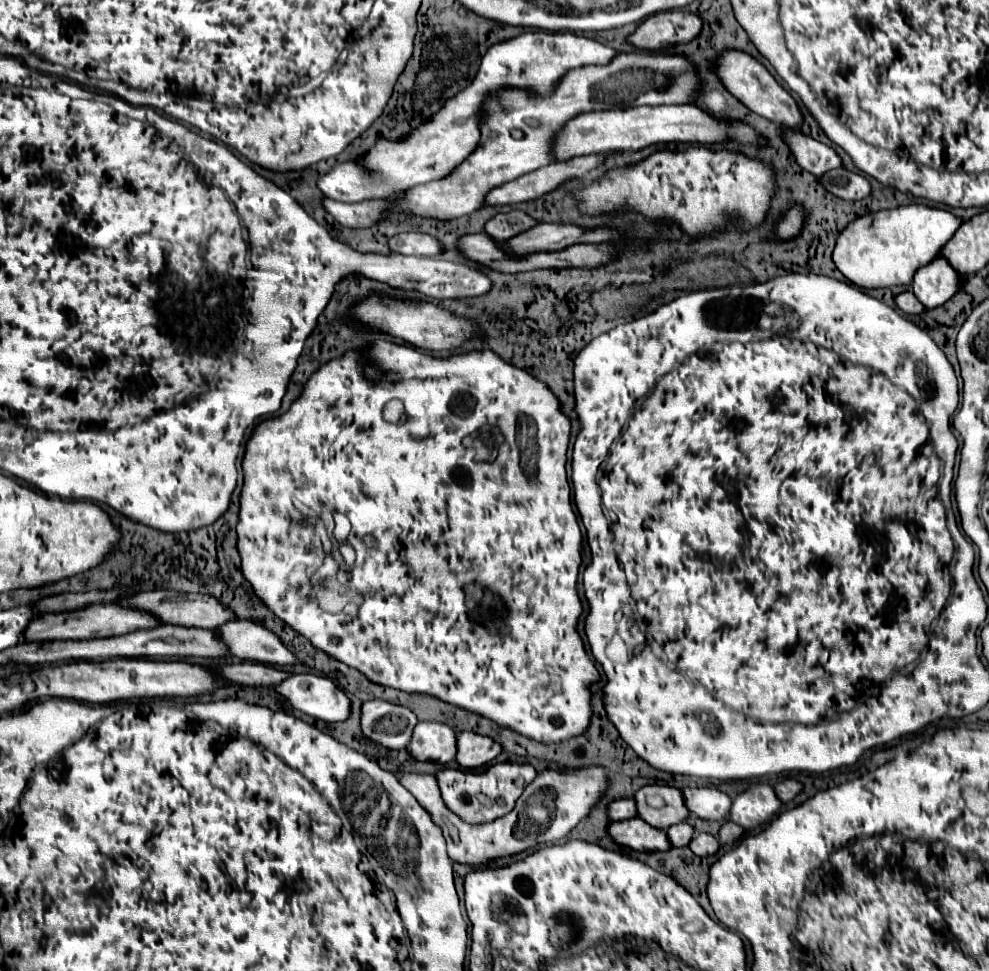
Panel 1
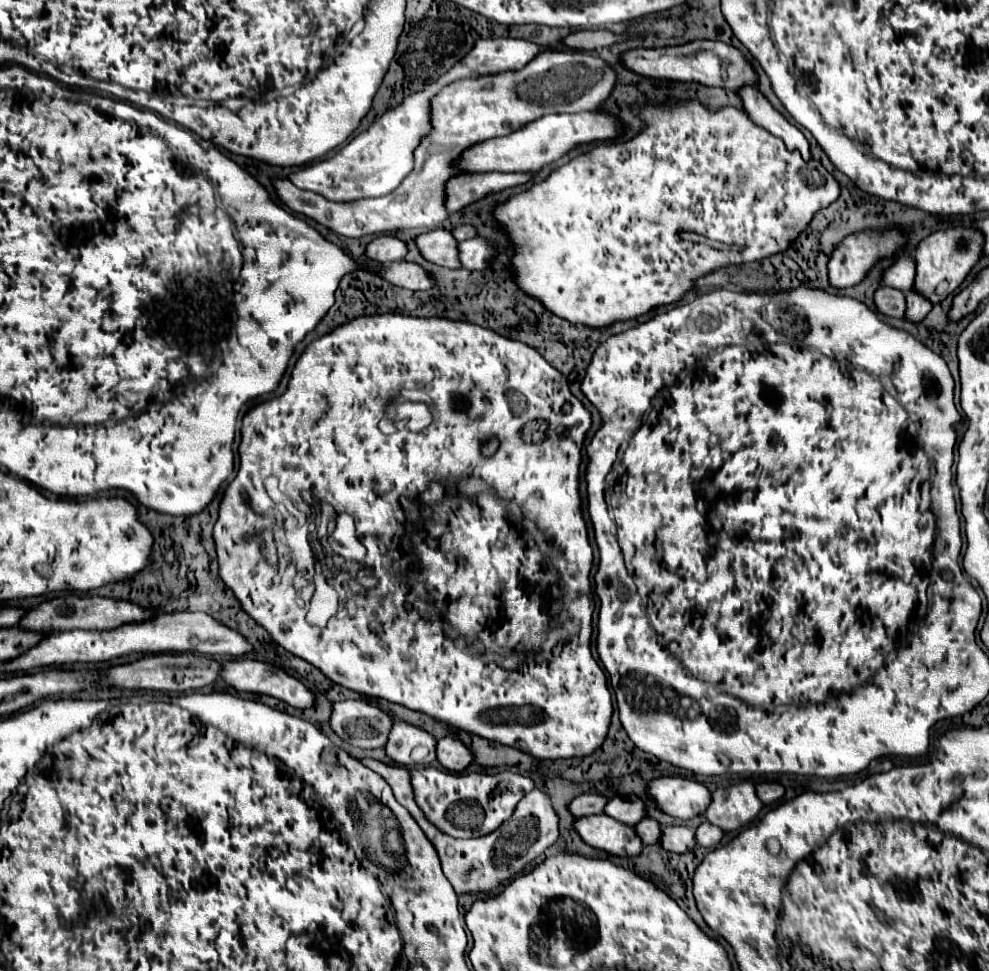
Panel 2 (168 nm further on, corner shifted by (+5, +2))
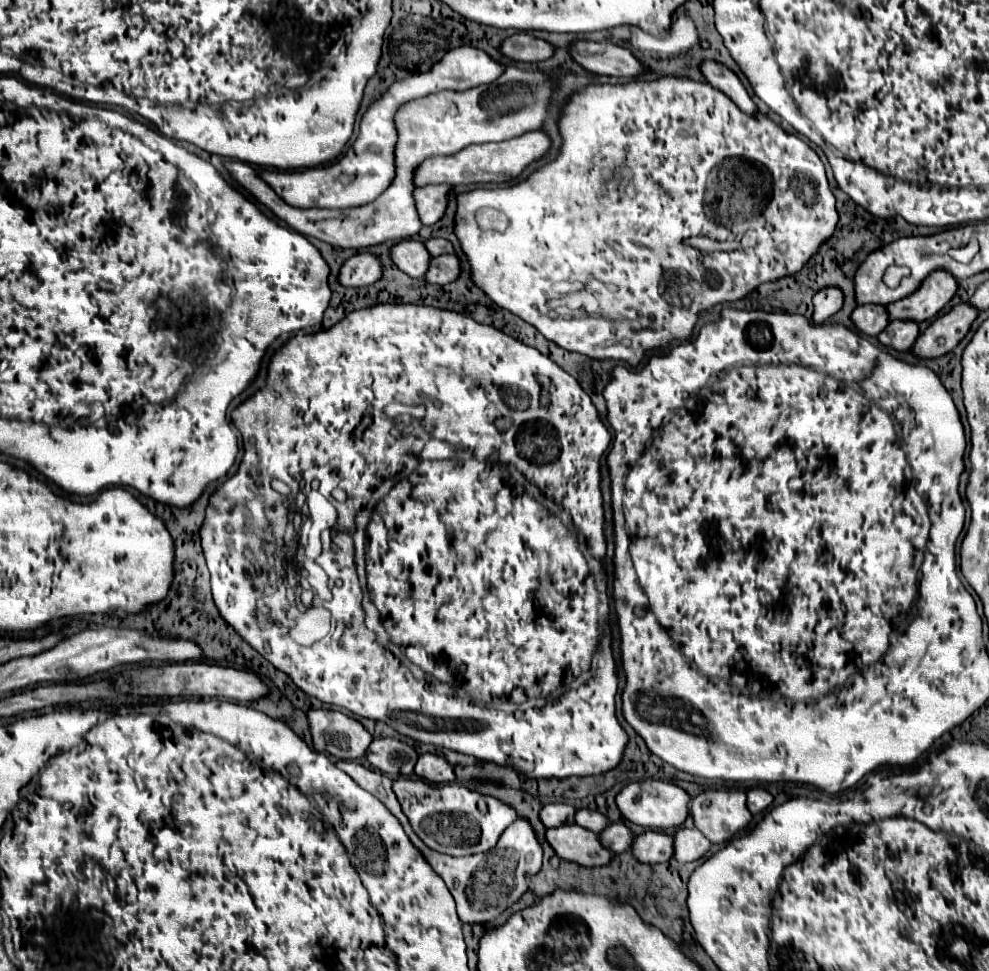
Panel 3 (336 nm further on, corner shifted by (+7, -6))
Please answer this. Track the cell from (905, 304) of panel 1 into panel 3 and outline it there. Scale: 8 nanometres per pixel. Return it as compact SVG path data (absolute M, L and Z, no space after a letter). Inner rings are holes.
M867 303L867 305L859 305L853 315L851 315L853 323L857 325L859 331L867 333L867 335L879 335L887 323L889 323L889 311L885 305L873 305L873 303Z

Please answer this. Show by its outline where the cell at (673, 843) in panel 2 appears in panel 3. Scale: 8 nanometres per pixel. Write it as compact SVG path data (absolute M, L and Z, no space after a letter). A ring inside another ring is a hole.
M645 831L633 839L631 851L641 863L665 863L673 859L673 837L659 831Z

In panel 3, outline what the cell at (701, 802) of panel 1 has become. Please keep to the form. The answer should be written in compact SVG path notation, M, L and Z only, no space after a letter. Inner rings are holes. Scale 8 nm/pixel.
M645 779L645 781L639 781L639 783L627 785L617 795L617 805L629 821L633 821L641 827L669 829L669 827L679 827L687 819L691 797L679 785L673 785L673 783L667 783L667 781L657 781L657 779Z

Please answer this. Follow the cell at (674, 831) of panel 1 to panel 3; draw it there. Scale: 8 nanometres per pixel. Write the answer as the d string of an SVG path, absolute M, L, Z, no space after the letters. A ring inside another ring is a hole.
M611 823L599 837L607 849L611 849L613 853L623 853L623 851L631 849L635 835L627 825Z

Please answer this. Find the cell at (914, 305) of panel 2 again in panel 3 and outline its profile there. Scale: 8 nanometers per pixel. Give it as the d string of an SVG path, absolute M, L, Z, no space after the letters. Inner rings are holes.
M911 319L889 321L887 329L879 333L879 341L897 351L907 351L919 337L919 325Z

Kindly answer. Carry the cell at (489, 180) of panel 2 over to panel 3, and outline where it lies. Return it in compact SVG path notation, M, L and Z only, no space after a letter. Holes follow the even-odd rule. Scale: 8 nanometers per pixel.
M425 185L417 189L415 193L417 211L425 225L433 225L439 219L443 219L449 205L449 193L451 193L449 185Z

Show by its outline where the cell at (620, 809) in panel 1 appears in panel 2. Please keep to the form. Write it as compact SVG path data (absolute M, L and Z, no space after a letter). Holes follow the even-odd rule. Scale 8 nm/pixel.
M579 795L569 803L569 813L575 817L583 817L583 815L597 815L603 813L607 799L601 795Z

